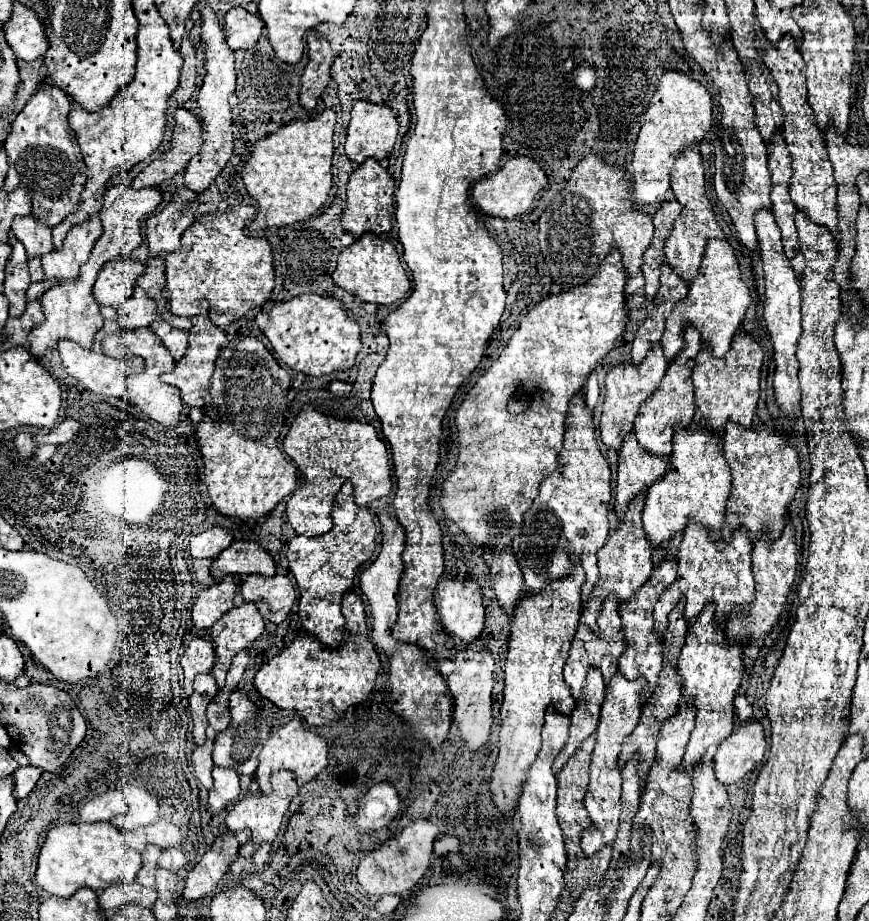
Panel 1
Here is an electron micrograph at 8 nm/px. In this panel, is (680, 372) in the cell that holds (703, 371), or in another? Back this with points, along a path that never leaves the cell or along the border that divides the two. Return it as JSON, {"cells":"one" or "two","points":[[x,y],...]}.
{"cells":"two","points":[[697,417],[697,406],[695,405],[694,385],[691,375],[696,356],[702,349],[703,343]]}

